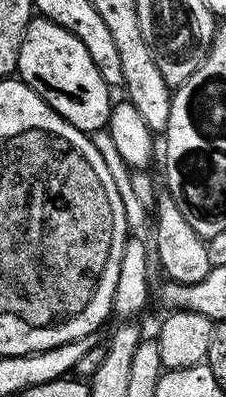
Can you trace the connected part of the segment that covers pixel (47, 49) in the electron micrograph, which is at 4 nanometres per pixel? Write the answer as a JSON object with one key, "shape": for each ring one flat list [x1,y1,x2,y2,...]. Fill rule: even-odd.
{"shape":[[33,18,28,22,19,51,17,76,77,130,90,134,108,127,113,107,112,89,105,78,97,74,97,66,93,66,89,50,85,50,69,30,57,26,52,20]]}

